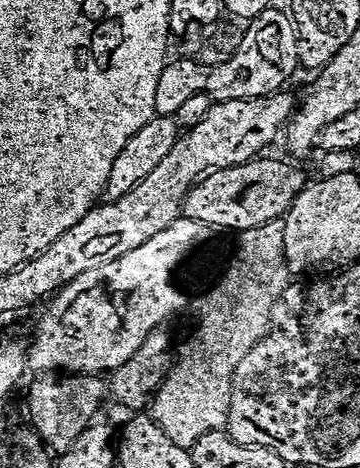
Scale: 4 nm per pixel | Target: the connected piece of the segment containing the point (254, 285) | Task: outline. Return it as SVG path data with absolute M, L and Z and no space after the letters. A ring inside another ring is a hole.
M283 218L242 230L238 238L240 256L231 268L239 272L239 279L231 286L233 274L227 270L219 282L190 301L189 308L197 322L193 338L189 344L180 347L177 359L151 398L151 418L171 442L186 450L203 434L212 433L226 423L234 368L245 358L249 348L266 336L271 326L273 304L291 284L293 276L284 256Z

